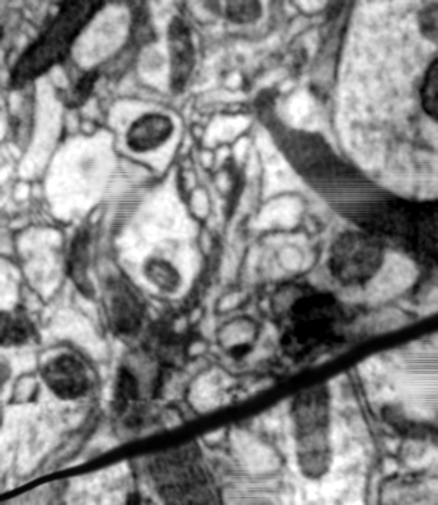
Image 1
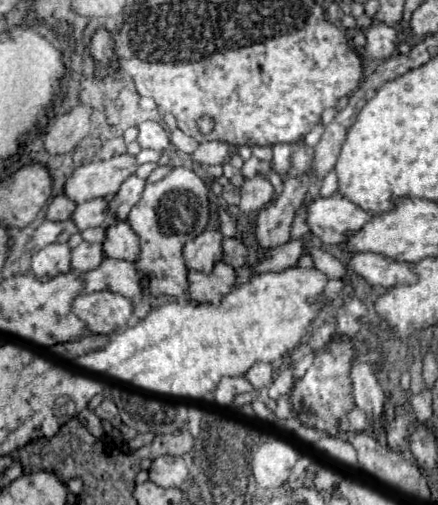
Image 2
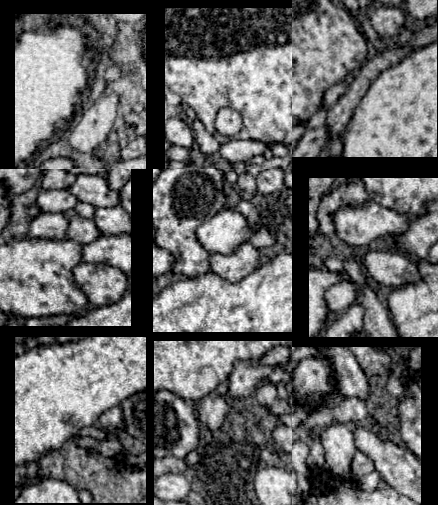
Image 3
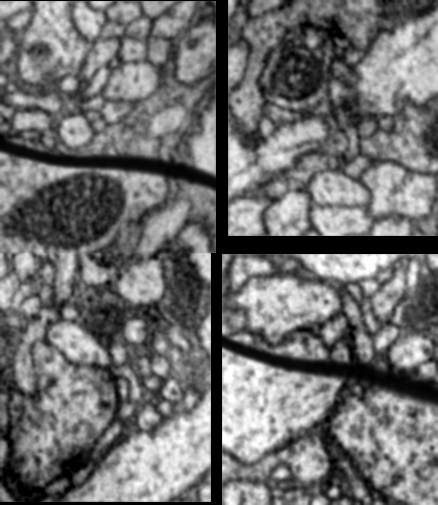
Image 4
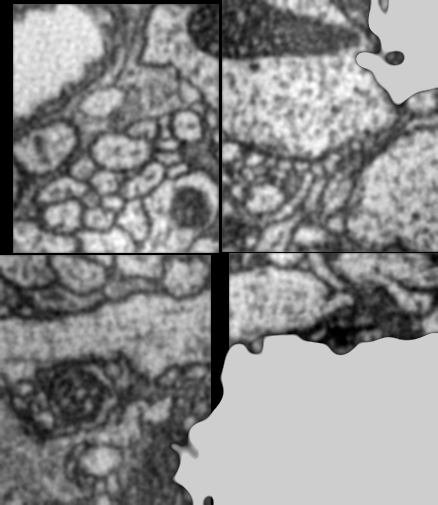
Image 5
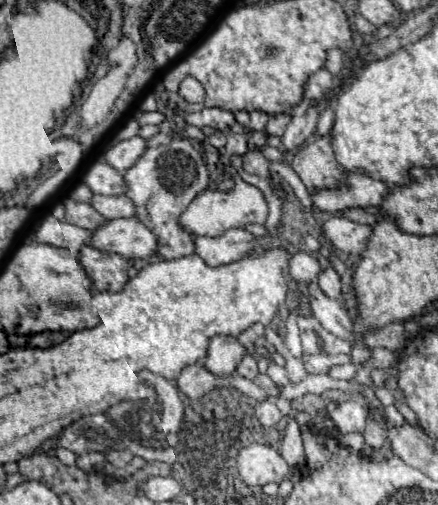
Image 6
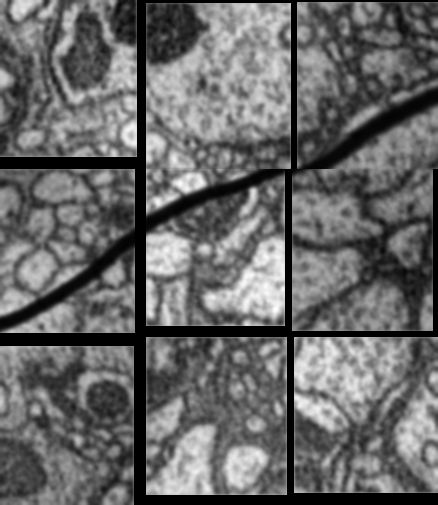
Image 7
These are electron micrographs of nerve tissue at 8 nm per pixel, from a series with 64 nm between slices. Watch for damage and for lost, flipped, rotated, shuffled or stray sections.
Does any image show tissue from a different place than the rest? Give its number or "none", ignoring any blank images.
1

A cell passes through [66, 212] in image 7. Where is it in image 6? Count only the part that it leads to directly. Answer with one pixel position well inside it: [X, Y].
[98, 176]

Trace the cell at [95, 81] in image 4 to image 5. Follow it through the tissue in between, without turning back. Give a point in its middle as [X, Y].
[168, 159]

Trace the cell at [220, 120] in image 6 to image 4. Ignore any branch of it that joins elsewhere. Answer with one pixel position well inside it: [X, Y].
[37, 119]

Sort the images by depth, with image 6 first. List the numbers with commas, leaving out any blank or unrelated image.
6, 3, 2, 5, 4, 7

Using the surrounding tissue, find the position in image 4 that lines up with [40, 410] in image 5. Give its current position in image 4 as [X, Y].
[319, 44]

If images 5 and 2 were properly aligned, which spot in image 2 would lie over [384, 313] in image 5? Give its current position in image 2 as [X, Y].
[374, 298]

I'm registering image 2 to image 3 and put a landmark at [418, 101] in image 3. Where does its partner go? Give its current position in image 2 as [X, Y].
[416, 119]

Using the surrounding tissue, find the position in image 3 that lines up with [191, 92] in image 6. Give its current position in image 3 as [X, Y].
[229, 123]

